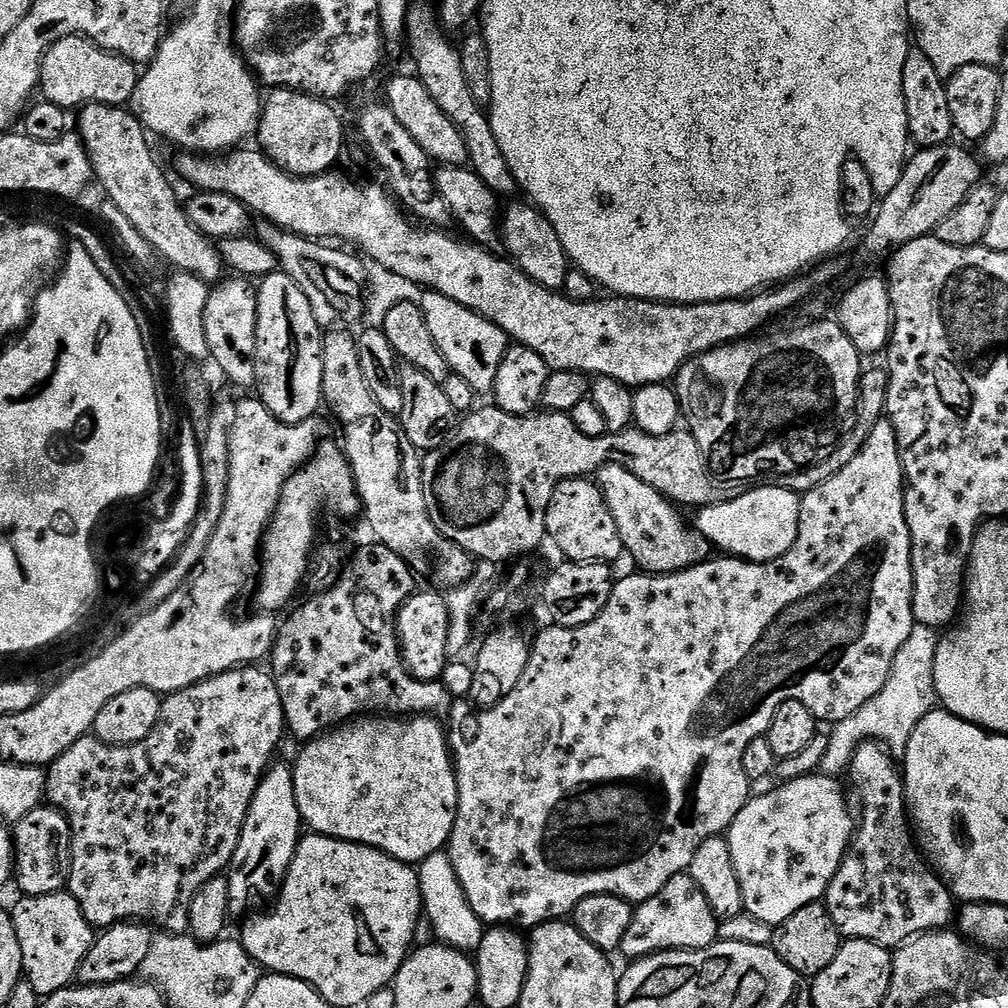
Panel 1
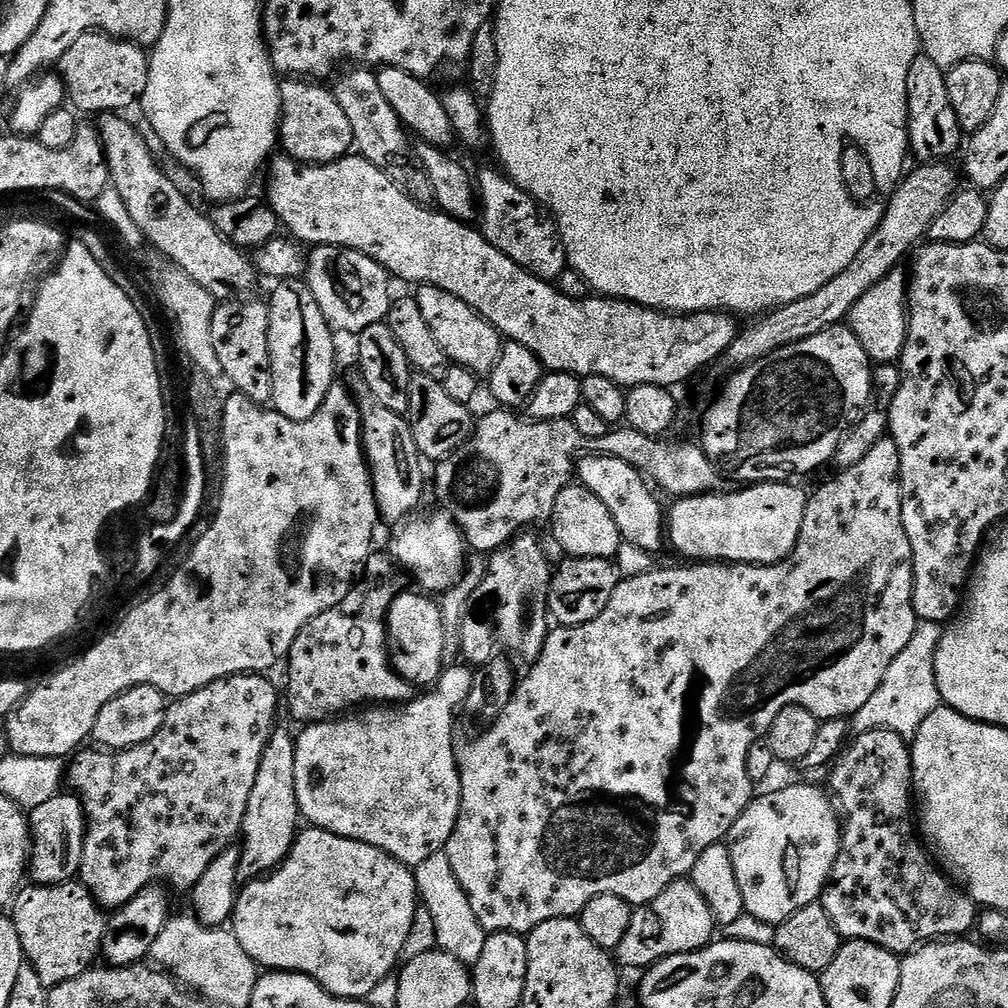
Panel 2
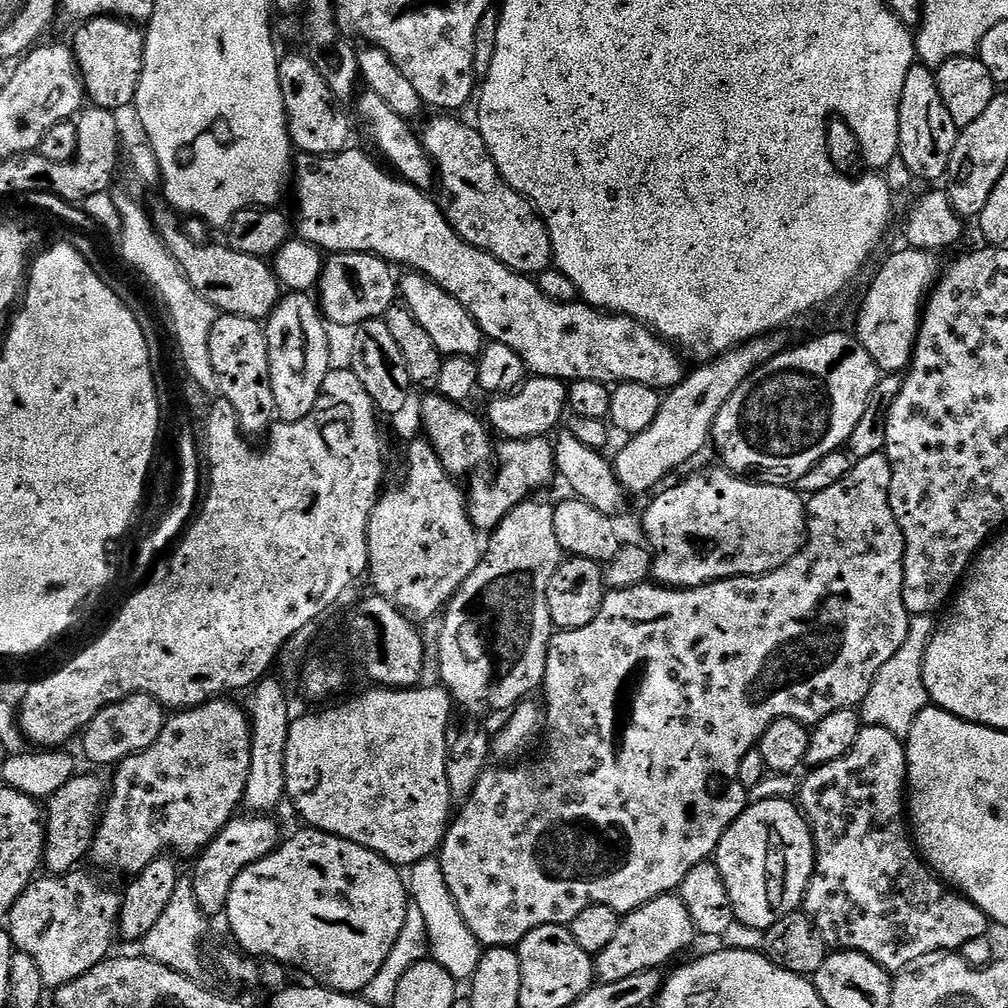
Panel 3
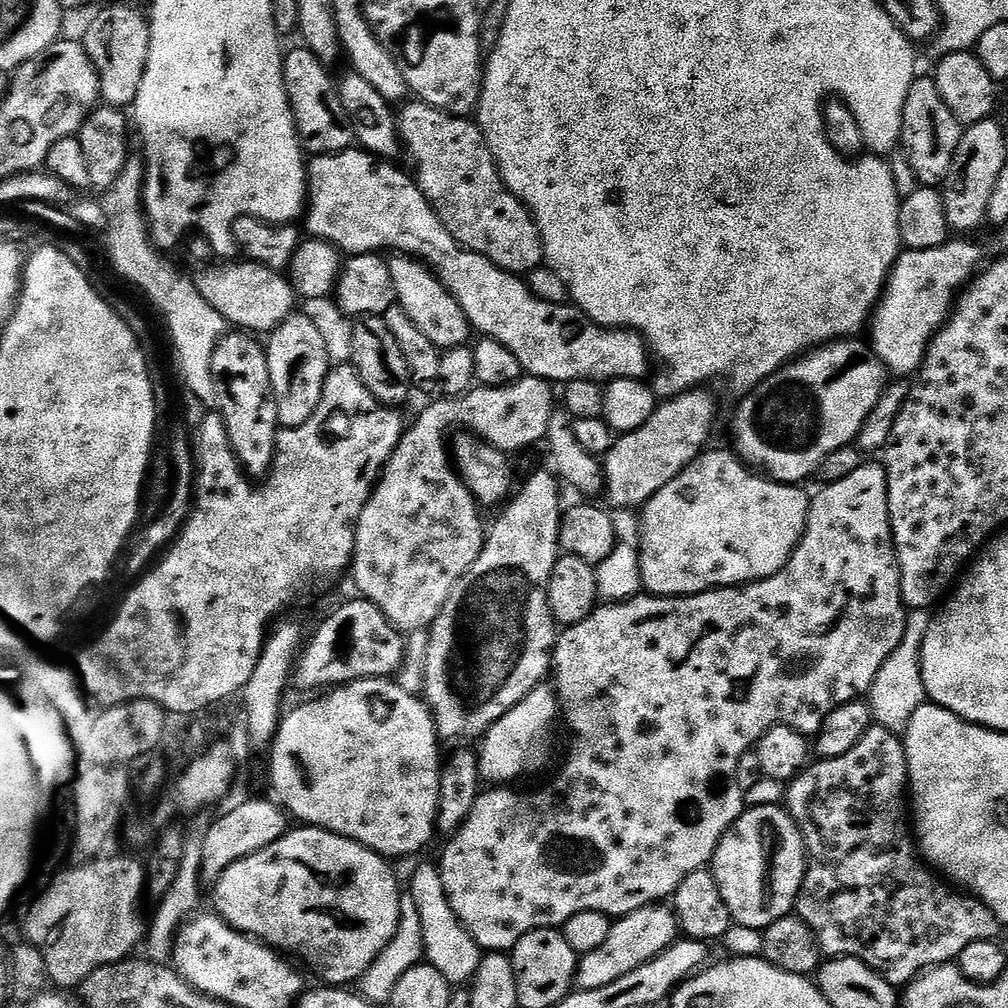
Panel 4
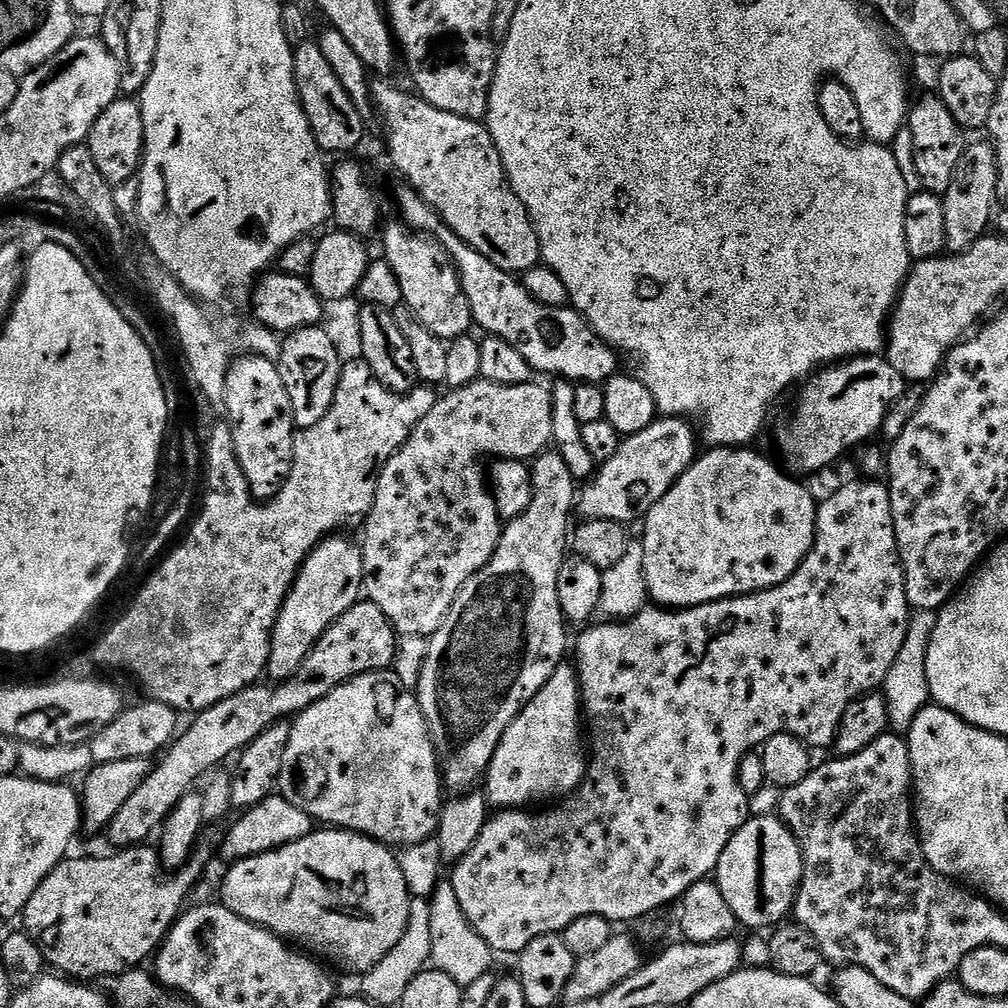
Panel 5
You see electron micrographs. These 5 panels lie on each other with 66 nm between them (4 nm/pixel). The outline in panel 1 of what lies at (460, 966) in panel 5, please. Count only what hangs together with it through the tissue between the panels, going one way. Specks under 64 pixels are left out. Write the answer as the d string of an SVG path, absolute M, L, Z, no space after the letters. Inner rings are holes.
M441 850L428 855L418 866L420 896L422 910L426 920L429 920L435 936L441 943L448 947L456 948L463 952L474 952L479 948L484 937L486 926L474 914L468 905L457 875L454 874L452 860L447 851Z

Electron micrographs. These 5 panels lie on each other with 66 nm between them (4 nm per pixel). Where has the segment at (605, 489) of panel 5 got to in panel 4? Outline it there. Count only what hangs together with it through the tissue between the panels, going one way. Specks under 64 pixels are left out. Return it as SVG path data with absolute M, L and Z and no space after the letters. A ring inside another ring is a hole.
M707 387L691 388L680 396L665 399L646 426L619 437L603 457L606 497L616 508L643 509L662 486L681 476L705 451L712 423L716 420L716 396Z

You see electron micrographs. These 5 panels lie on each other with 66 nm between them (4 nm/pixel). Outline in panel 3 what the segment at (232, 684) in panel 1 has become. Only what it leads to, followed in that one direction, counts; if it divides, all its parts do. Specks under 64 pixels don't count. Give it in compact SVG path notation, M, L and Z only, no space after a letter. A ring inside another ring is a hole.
M213 698L195 708L173 711L149 748L115 765L112 788L110 784L102 815L94 828L90 860L108 872L121 872L127 878L135 878L165 854L177 852L180 856L196 858L204 851L241 811L244 802L252 757L252 726L249 713L241 705L240 708L232 698Z

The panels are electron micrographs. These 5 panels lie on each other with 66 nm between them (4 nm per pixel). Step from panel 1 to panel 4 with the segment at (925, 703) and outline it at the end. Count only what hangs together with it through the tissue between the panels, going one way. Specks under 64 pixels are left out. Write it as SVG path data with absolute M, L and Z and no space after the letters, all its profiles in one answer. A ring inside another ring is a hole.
M913 611L907 617L902 642L878 670L878 678L872 684L870 703L872 719L881 728L902 734L910 726L910 718L914 718L914 710L918 710L926 702L922 678L922 646L931 624L932 616L927 611Z

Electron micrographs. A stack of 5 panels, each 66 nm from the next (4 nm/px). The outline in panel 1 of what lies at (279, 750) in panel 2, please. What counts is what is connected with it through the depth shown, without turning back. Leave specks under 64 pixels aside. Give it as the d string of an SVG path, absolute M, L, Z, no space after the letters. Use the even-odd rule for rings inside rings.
M273 763L260 779L260 785L250 802L250 810L246 814L246 822L240 831L240 841L232 855L230 871L226 876L229 913L247 913L247 908L255 900L260 900L263 896L272 898L279 893L296 847L302 839L300 828L302 829L302 821L294 794L292 769L287 763Z

